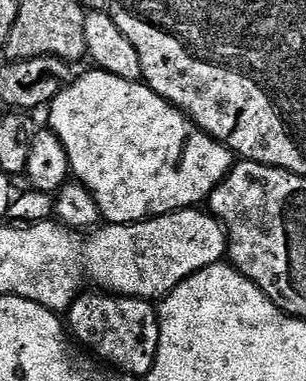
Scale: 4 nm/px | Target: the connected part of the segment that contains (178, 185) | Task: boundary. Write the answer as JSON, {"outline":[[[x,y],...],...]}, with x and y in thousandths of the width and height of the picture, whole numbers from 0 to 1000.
{"outline":[[[320,181],[294,184],[278,189],[275,197],[268,189],[222,228],[206,231],[199,244],[186,244],[180,260],[167,262],[160,273],[160,294],[167,291],[160,339],[199,370],[199,381],[212,381],[212,402],[232,425],[232,459],[291,496],[291,507],[317,528],[327,567],[350,585],[458,585],[464,575],[497,575],[516,564],[588,554],[608,543],[650,543],[660,535],[660,522],[663,530],[686,525],[696,496],[709,496],[716,478],[755,451],[761,436],[755,394],[735,381],[712,375],[696,360],[673,354],[598,294],[582,291],[562,270],[536,265],[477,218],[464,213],[451,218],[408,213],[408,202],[369,202],[369,192],[343,192]]]}

